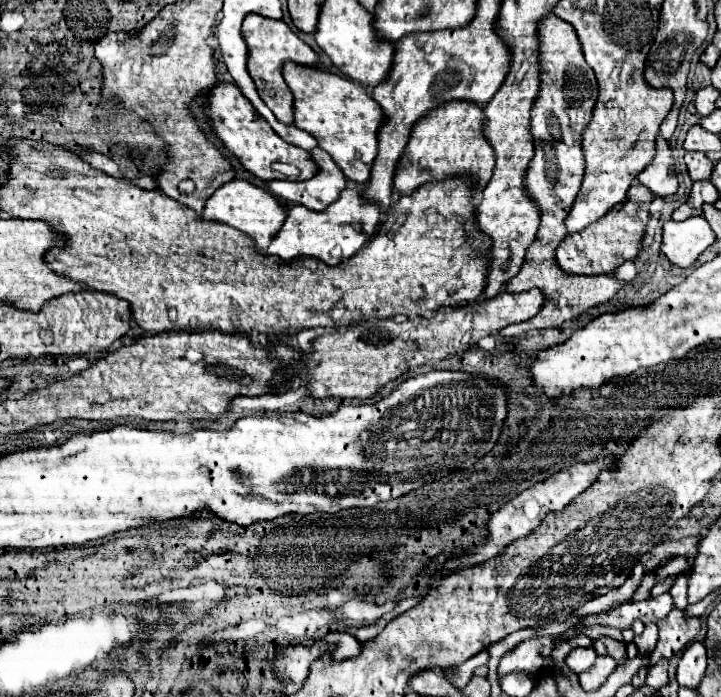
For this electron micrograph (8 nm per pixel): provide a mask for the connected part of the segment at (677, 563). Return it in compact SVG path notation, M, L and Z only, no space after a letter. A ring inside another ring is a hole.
M678 557L672 560L656 572L655 585L662 582L666 577L678 574L688 567L688 561L685 557Z

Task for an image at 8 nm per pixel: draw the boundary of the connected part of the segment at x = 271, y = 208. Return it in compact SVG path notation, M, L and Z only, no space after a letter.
M230 180L228 184L220 186L206 202L204 212L202 212L204 220L216 220L216 222L224 222L244 234L248 234L250 238L256 240L256 246L260 250L266 250L270 246L272 236L276 236L286 220L286 206L274 198L268 190L246 182L246 180Z

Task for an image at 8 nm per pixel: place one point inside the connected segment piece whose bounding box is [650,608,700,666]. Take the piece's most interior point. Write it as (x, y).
(674, 633)

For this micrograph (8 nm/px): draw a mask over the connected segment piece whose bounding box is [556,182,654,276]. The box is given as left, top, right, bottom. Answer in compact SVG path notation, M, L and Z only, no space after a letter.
M632 184L628 190L626 202L614 206L604 218L596 220L592 226L586 226L580 232L568 234L558 250L556 260L558 266L568 274L608 274L614 272L620 264L628 260L636 260L638 252L642 250L642 238L646 232L646 224L650 220L650 202L654 194L644 184Z

